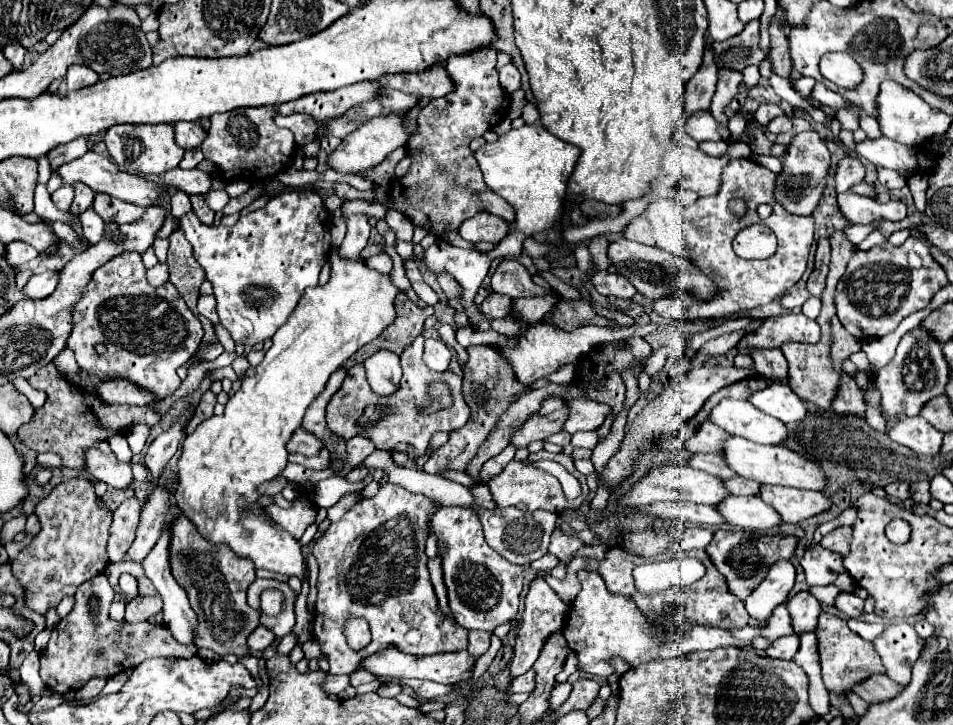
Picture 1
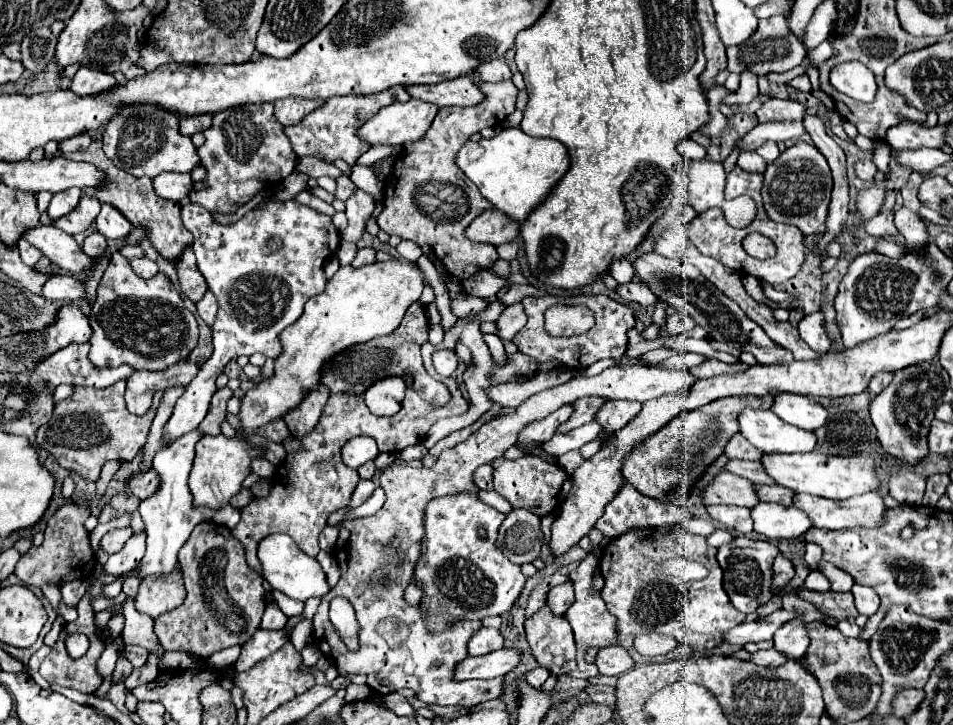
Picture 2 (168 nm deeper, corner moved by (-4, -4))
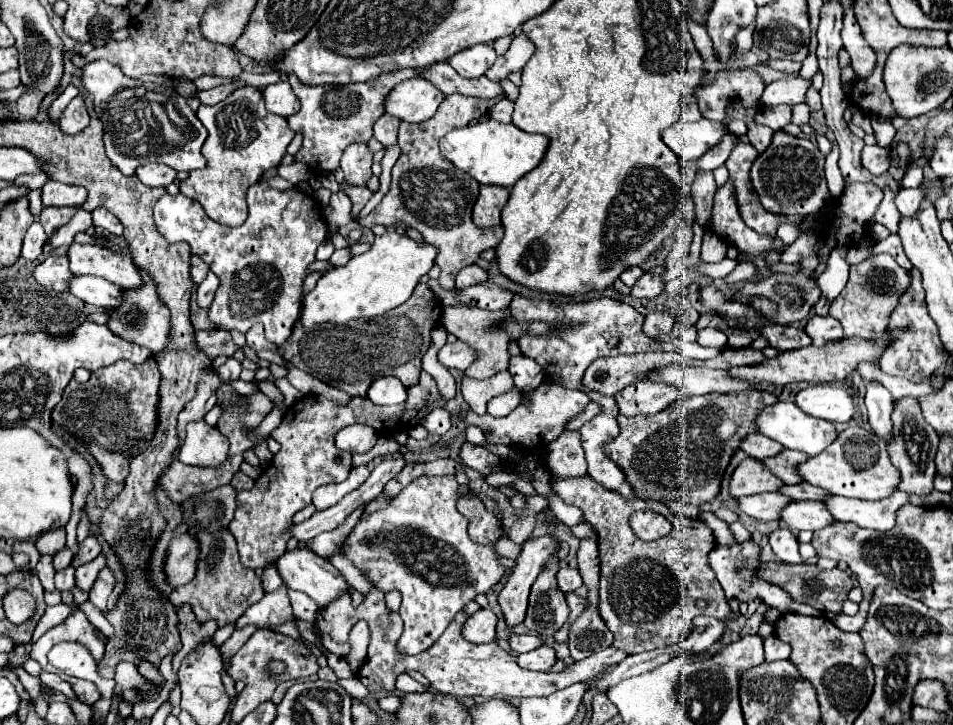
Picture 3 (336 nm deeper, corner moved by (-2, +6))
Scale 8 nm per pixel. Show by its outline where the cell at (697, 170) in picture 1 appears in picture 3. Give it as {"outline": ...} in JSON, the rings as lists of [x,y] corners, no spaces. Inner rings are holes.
{"outline":[[[697,173],[691,185],[691,195],[695,201],[695,221],[703,229],[709,229],[707,223],[711,223],[711,203],[713,203],[715,191],[717,191],[717,185],[713,179],[713,173]]]}

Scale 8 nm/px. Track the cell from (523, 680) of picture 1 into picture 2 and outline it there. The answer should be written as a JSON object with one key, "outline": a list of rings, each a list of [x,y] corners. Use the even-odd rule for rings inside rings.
{"outline":[[[537,667],[537,669],[529,671],[525,679],[527,679],[527,683],[529,683],[531,687],[541,689],[541,685],[547,681],[547,677],[549,677],[549,671],[547,671],[547,669],[543,669],[543,667]]]}

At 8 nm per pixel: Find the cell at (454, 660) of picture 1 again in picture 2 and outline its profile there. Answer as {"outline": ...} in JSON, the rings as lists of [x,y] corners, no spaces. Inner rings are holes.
{"outline":[[[499,649],[481,657],[465,657],[457,669],[453,679],[493,679],[507,675],[519,663],[519,651],[515,649]]]}

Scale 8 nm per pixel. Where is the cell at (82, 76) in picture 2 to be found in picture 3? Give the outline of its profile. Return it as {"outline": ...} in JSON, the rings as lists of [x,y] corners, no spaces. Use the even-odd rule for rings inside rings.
{"outline":[[[95,61],[83,67],[81,75],[87,91],[95,99],[97,119],[105,125],[105,153],[123,175],[133,175],[139,165],[163,163],[175,171],[193,171],[205,167],[201,147],[207,139],[207,129],[197,119],[195,111],[187,105],[175,89],[141,79],[129,79],[107,61]],[[165,109],[181,109],[181,129],[173,125]]]}

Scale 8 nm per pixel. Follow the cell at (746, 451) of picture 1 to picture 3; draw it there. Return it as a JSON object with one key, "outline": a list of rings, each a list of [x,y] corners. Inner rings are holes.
{"outline":[[[847,427],[839,433],[837,441],[831,443],[823,453],[811,457],[797,467],[799,475],[817,487],[831,491],[833,495],[857,497],[867,501],[879,501],[889,497],[899,485],[899,469],[893,467],[887,455],[887,443],[875,433],[861,427]]]}

